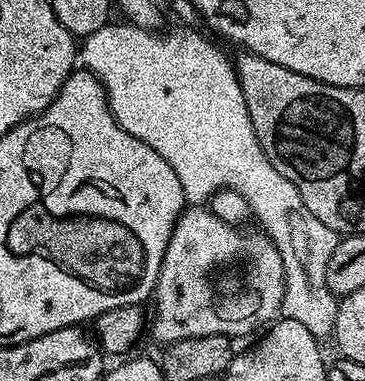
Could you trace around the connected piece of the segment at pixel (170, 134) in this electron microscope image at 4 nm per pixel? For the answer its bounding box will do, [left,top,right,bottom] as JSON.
[81,24,340,339]

